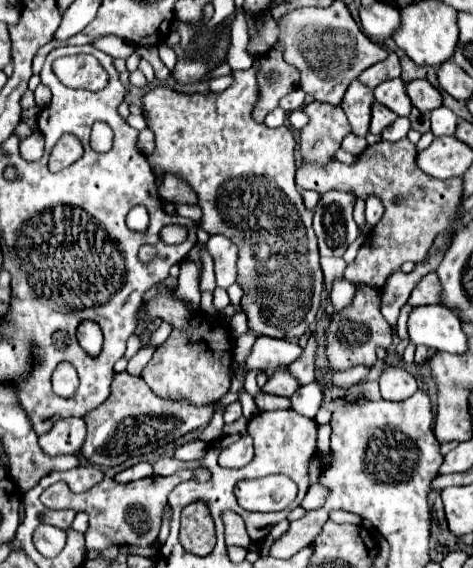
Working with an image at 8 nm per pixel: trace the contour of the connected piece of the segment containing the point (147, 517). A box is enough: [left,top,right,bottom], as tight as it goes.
[42,469,210,551]

